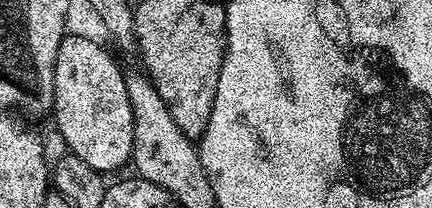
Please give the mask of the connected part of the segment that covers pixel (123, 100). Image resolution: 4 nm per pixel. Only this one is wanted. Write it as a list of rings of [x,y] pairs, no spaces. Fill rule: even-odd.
[[[67,34],[62,37],[60,50],[54,63],[54,111],[52,121],[58,127],[62,140],[67,144],[69,155],[80,158],[92,166],[92,170],[109,174],[132,160],[132,104],[128,102],[126,76],[118,69],[110,52],[101,48],[86,36]]]

